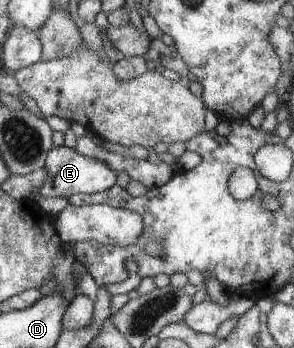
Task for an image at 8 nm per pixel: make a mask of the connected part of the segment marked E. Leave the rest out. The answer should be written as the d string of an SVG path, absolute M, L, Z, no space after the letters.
M54 146L47 153L44 169L48 172L48 177L38 189L38 192L44 197L66 197L68 199L74 194L95 194L110 189L117 179L117 172L108 167L108 164L83 156L74 148L66 146Z

